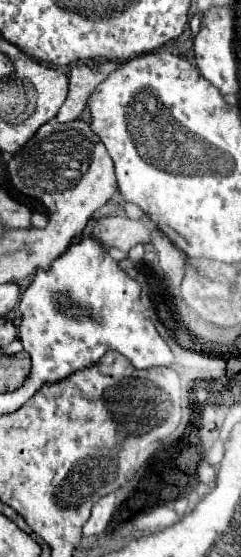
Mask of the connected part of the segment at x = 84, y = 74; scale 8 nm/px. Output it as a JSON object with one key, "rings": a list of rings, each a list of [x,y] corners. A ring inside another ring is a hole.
{"rings":[[[106,61],[97,67],[89,67],[87,64],[73,65],[69,71],[69,95],[57,113],[57,121],[75,121],[85,109],[87,97],[97,87],[97,83],[101,83],[118,66],[119,64],[113,61]]]}

